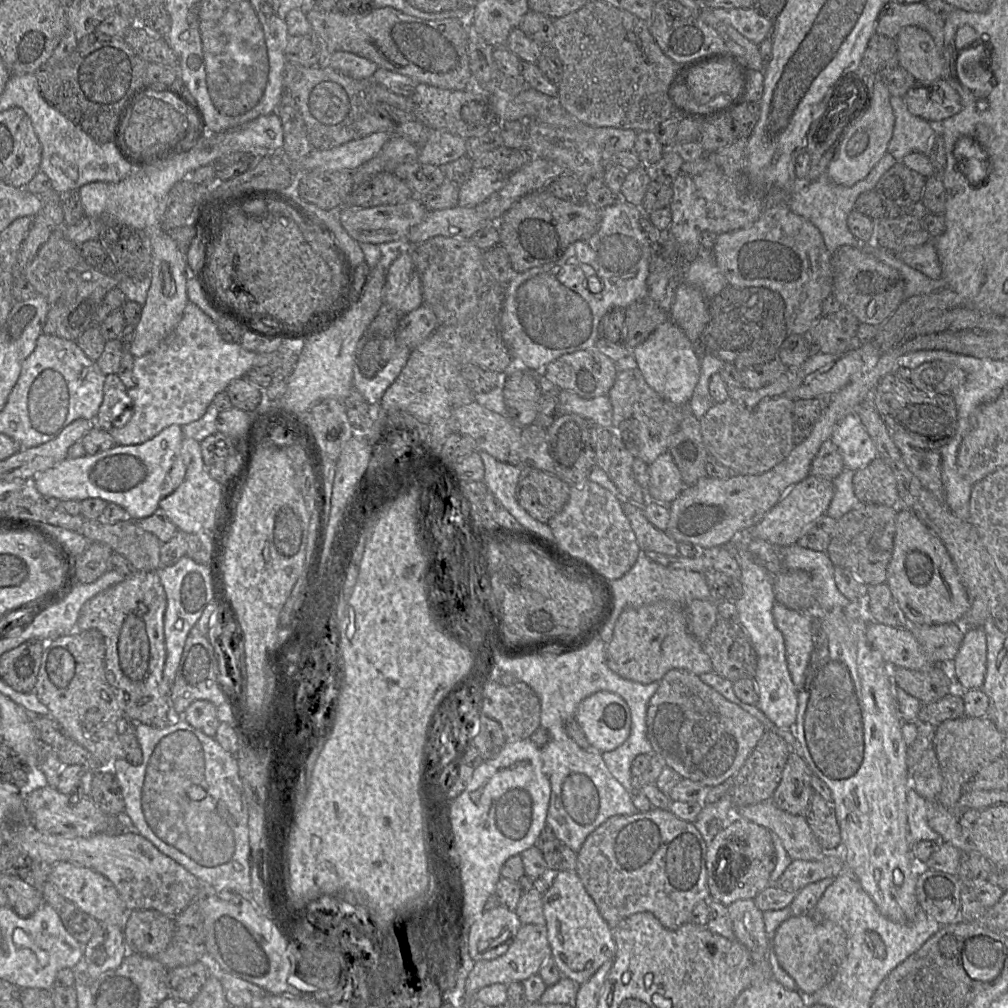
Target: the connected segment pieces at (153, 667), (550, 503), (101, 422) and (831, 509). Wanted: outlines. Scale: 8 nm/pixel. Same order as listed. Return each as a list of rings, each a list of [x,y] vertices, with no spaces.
[[[133,571],[126,575],[122,582],[110,586],[87,600],[76,622],[76,630],[97,629],[102,633],[106,646],[106,680],[113,688],[122,710],[135,723],[143,723],[156,728],[164,728],[176,718],[170,705],[168,684],[163,678],[166,658],[164,639],[166,607],[167,597],[156,571]]]
[[[523,465],[515,495],[530,516],[548,524],[568,502],[570,487],[556,474]]]
[[[117,374],[106,375],[103,387],[103,401],[93,424],[109,432],[113,427],[112,419],[117,415],[117,408],[122,403],[131,407],[127,389]]]
[[[844,469],[832,480],[834,495],[826,511],[826,515],[838,520],[847,512],[861,508],[865,503],[861,502],[854,493],[853,477],[855,471]]]

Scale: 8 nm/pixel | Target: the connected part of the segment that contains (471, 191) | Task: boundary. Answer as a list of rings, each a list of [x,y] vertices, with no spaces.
[[[476,167],[470,179],[459,187],[458,206],[475,208],[500,190],[510,174]]]

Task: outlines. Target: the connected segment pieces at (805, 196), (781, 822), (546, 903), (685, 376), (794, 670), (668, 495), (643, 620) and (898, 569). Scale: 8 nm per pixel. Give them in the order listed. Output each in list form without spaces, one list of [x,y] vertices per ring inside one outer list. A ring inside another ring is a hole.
[[[886,152],[866,178],[850,187],[833,182],[826,172],[814,181],[796,179],[789,195],[788,206],[793,213],[802,216],[818,228],[831,254],[843,245],[861,247],[859,240],[848,228],[848,216],[854,209],[854,204],[859,195],[874,190],[881,176],[896,162],[897,160]]]
[[[772,799],[736,808],[735,816],[748,819],[777,834],[792,860],[818,860],[827,853],[805,816],[782,810]]]
[[[547,869],[547,877],[550,879],[550,886],[542,895],[542,902],[551,959],[554,960],[563,977],[573,980],[580,986],[586,983],[604,963],[613,961],[616,953],[613,930],[600,915],[595,902],[575,871],[560,870],[549,873]]]
[[[672,321],[660,325],[641,344],[631,350],[637,368],[647,384],[667,401],[687,407],[700,377],[698,348]]]
[[[779,602],[773,606],[776,627],[784,637],[788,669],[798,691],[805,685],[806,670],[814,649],[814,611],[796,611]]]
[[[668,451],[659,455],[648,470],[650,480],[646,494],[649,500],[669,505],[685,488],[681,473]]]
[[[659,601],[642,605],[637,608],[626,608],[618,617],[610,643],[606,645],[606,664],[620,677],[650,684],[660,681],[672,669],[682,669],[696,675],[713,672],[711,659],[700,643],[690,632],[685,607],[680,607],[670,601]]]
[[[898,508],[887,585],[910,625],[960,623],[970,609],[970,599],[943,542],[908,508]]]

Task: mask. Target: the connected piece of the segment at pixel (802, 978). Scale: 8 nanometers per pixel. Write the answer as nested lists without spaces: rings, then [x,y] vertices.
[[[809,914],[794,915],[776,929],[772,946],[780,966],[795,980],[797,990],[810,996],[836,975],[846,956],[846,933],[841,926],[825,920],[816,923]]]

